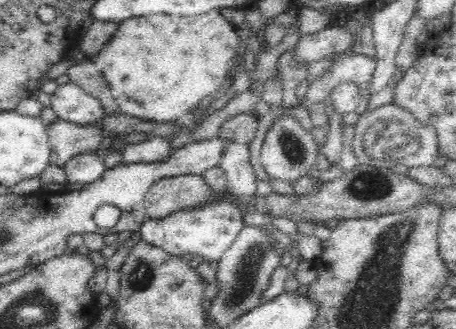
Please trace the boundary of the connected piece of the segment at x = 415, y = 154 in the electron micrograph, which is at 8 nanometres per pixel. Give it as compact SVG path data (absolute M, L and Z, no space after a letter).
M394 103L382 105L372 112L366 109L354 127L356 131L351 145L360 165L391 168L399 162L408 168L428 167L439 157L436 130L419 123L407 109Z

